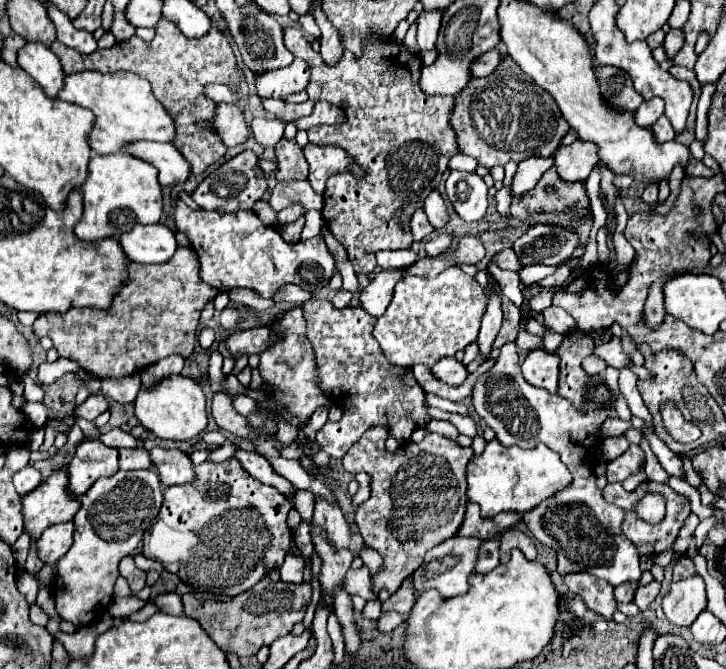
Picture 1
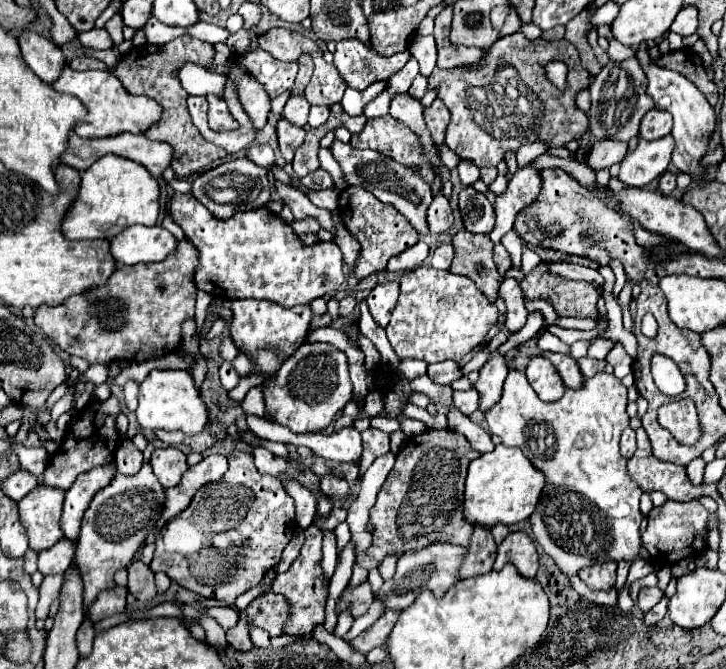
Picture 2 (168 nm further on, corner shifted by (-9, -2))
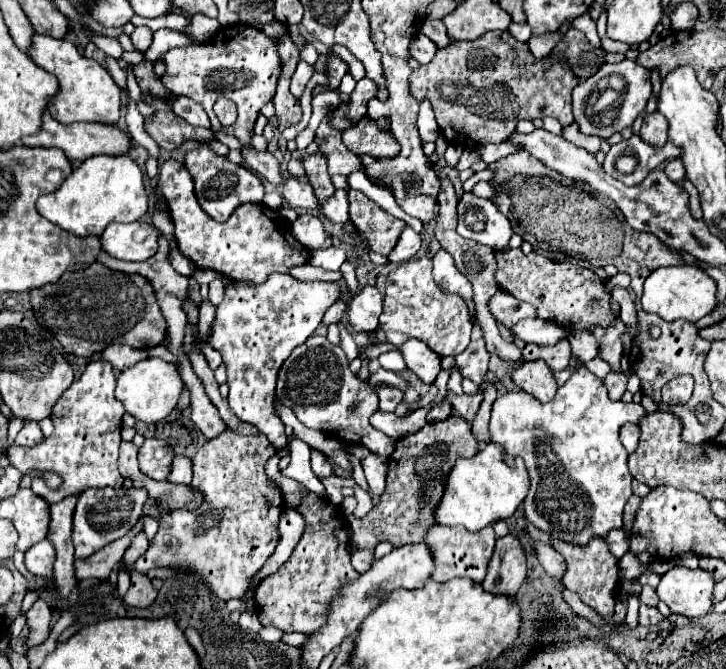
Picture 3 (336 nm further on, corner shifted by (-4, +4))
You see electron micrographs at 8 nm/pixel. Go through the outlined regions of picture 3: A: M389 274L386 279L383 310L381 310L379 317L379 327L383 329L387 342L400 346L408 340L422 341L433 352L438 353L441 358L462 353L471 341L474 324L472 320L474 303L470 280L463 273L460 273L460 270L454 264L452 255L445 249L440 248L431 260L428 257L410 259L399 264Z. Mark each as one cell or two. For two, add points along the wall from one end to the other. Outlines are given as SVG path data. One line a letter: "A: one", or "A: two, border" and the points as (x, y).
A: two, border (431, 259), (433, 279), (448, 292), (458, 293), (466, 302), (471, 315)

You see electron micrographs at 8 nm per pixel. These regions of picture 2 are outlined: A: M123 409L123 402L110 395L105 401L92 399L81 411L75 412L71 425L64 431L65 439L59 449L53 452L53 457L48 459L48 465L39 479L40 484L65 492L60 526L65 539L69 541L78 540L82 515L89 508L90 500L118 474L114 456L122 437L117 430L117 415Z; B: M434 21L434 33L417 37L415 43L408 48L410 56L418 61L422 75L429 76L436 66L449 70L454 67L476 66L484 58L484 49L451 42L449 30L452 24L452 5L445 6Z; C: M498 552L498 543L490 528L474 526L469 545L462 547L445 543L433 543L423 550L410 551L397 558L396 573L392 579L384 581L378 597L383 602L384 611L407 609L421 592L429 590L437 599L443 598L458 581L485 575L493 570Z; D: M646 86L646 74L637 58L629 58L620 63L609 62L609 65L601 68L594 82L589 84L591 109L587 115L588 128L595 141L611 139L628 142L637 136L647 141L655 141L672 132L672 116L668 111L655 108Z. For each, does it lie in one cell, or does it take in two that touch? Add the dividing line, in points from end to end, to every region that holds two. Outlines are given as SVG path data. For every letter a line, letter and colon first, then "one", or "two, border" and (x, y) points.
A: two, border (113, 464), (95, 466), (79, 474), (65, 492)
B: two, border (432, 34), (437, 49), (436, 65)
C: two, border (465, 547), (462, 561), (457, 569), (458, 580)
D: two, border (654, 108), (641, 119), (639, 135)

